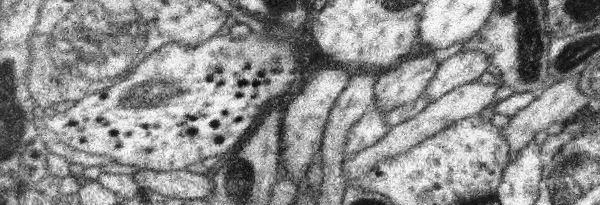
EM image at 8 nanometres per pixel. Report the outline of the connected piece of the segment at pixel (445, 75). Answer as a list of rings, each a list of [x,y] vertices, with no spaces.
[[[461,51],[442,61],[438,75],[423,97],[429,97],[431,102],[435,102],[461,85],[473,84],[483,73],[487,73],[489,65],[490,57],[485,53]]]

